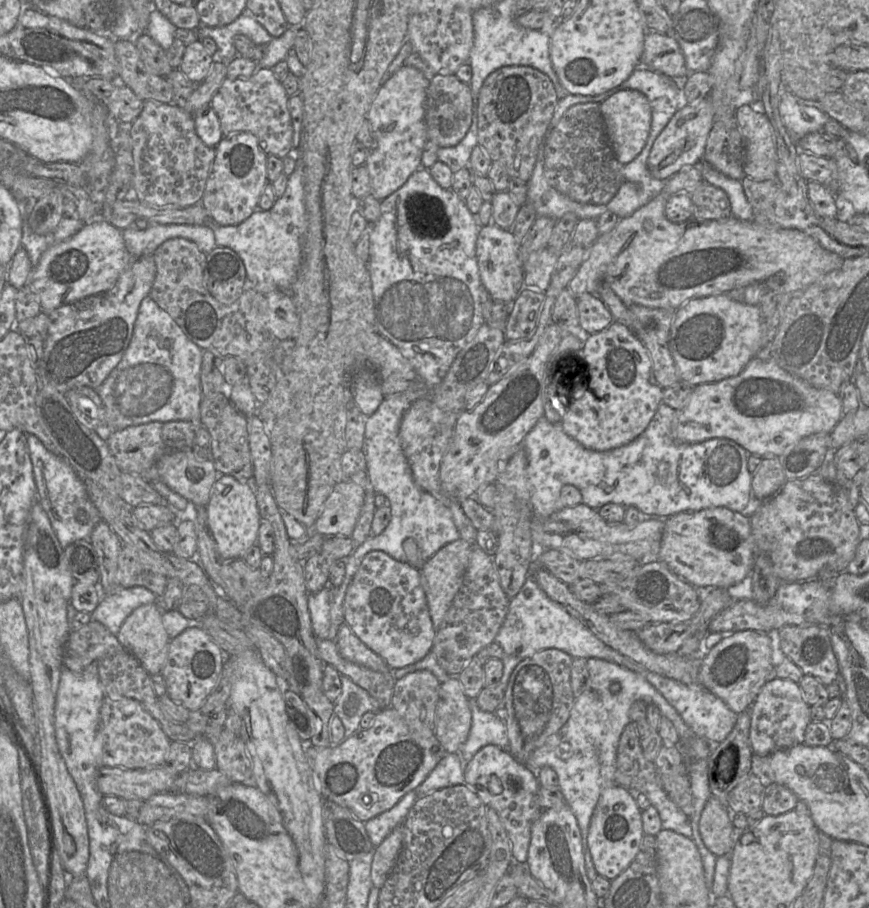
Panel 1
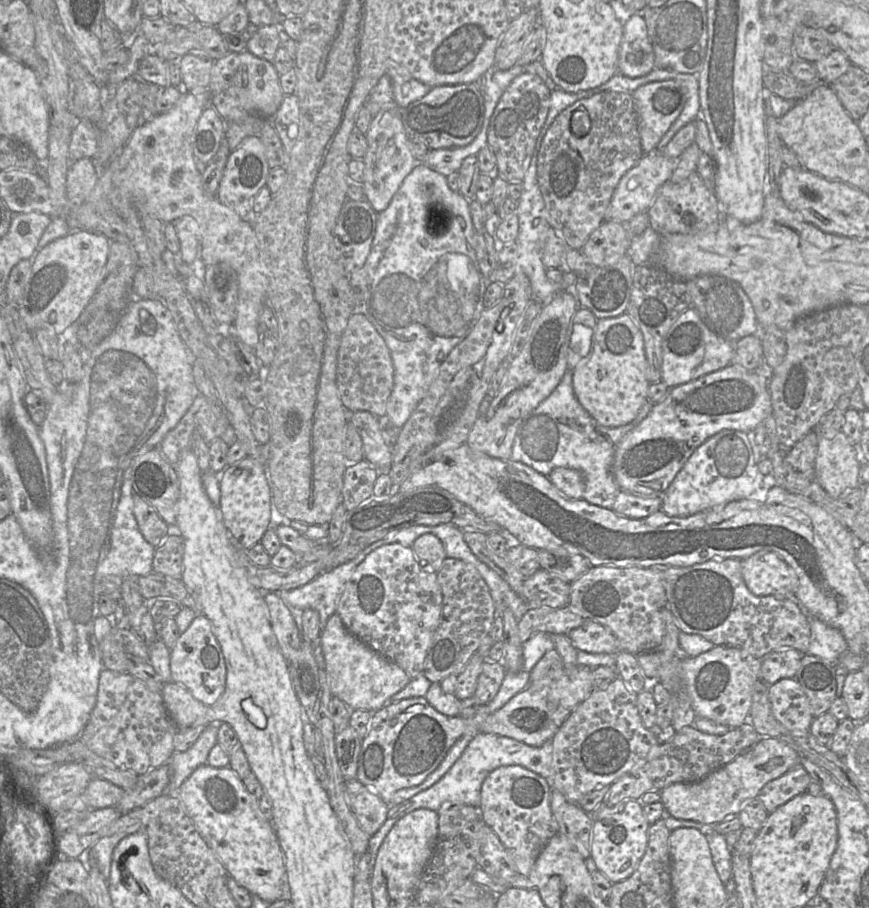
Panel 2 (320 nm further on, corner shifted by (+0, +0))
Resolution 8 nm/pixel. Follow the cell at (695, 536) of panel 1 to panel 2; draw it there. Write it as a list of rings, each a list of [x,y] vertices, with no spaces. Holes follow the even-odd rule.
[[[770,551],[741,560],[741,570],[748,589],[756,596],[793,597],[798,587],[795,571]]]

